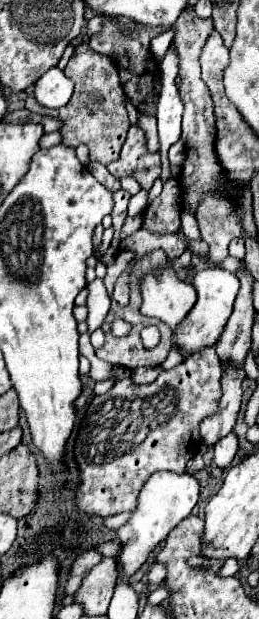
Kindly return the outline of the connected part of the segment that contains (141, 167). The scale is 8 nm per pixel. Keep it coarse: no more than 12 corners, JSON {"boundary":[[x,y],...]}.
{"boundary":[[129,127],[117,161],[117,179],[135,177],[151,189],[161,175],[161,157],[147,149],[145,133]]}

